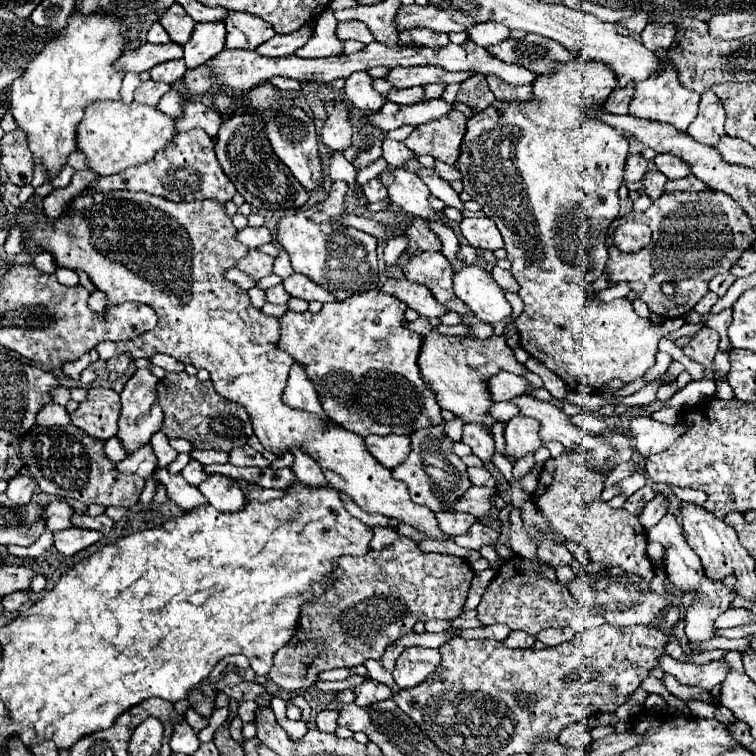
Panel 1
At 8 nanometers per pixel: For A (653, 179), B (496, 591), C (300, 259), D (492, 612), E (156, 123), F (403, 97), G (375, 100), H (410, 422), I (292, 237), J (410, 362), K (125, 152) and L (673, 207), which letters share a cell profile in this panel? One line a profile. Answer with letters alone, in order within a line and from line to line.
A
B D
C I
E K
F
G
H J
L

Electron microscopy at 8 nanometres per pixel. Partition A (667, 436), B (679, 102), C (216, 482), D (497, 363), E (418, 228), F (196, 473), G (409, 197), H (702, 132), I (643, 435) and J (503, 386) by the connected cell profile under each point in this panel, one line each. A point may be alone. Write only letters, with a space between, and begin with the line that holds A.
A I
B
C
D
E
F
G
H
J

